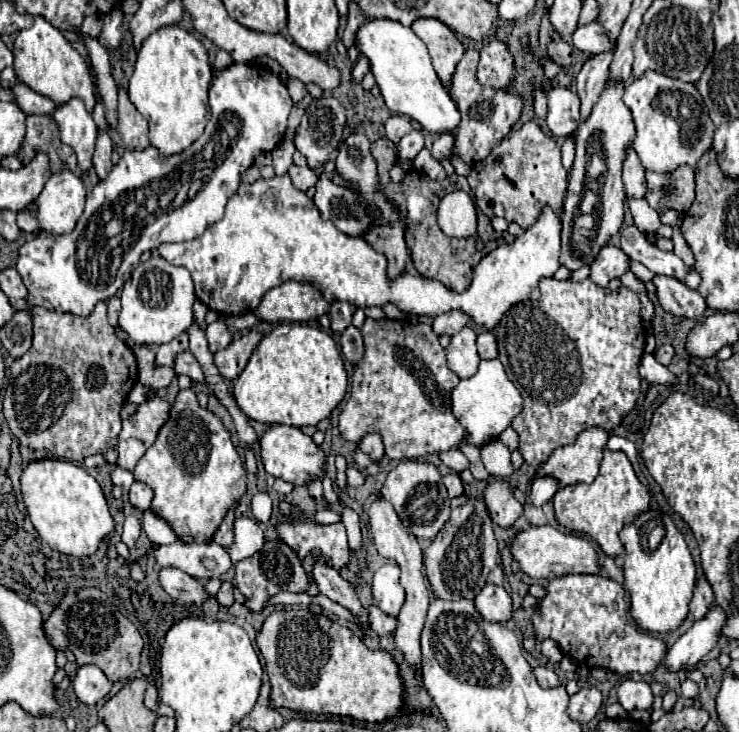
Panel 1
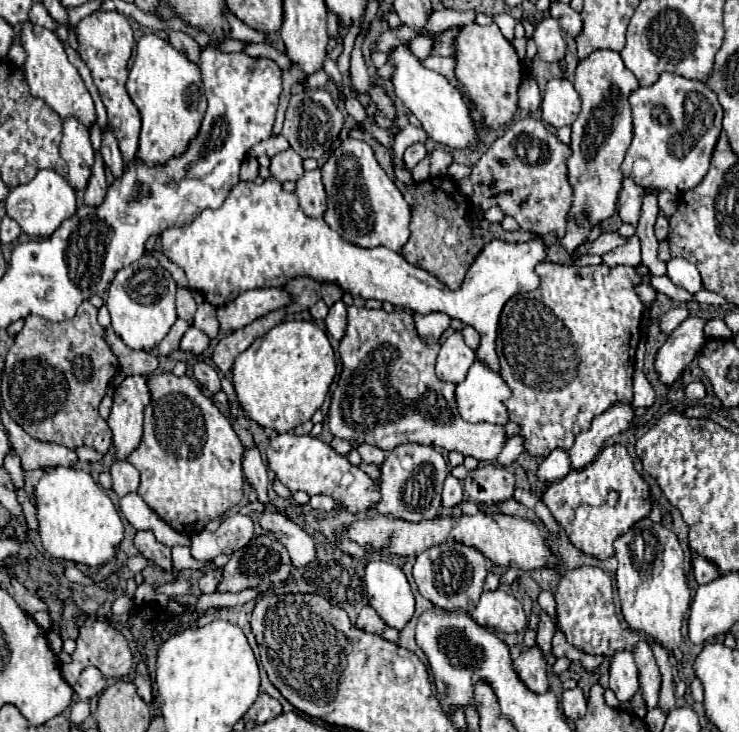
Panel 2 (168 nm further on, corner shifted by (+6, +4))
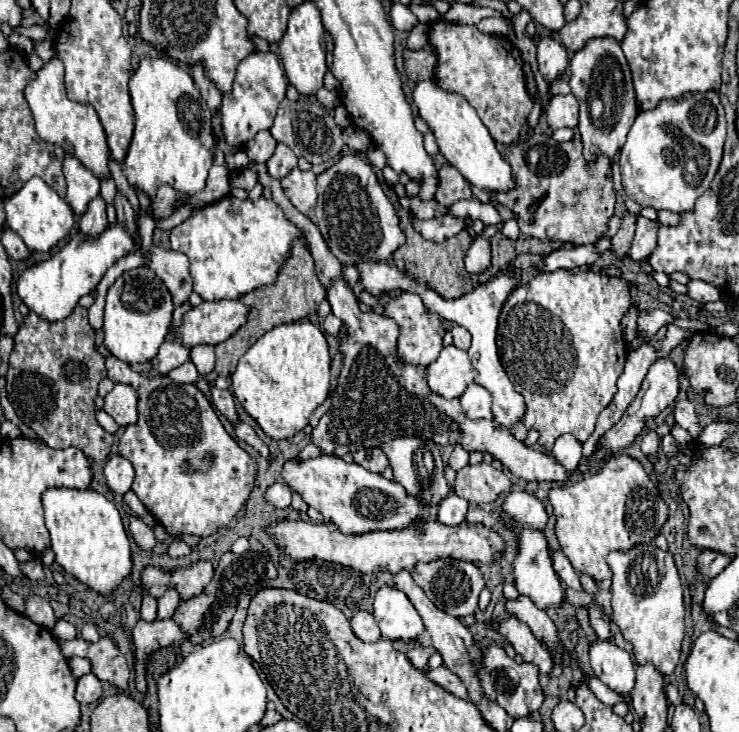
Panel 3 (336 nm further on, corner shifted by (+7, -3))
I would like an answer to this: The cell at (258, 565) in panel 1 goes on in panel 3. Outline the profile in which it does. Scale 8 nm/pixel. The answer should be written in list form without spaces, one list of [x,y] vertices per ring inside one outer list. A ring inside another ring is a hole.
[[[226,551],[220,557],[218,567],[216,567],[214,577],[208,583],[208,587],[200,595],[196,595],[188,601],[182,601],[176,607],[172,619],[186,633],[186,637],[190,639],[192,645],[200,645],[210,637],[222,635],[228,629],[234,611],[238,607],[248,607],[250,599],[262,587],[266,587],[268,581],[274,579],[274,577],[276,577],[276,567],[274,567],[274,563],[270,561],[270,557],[266,553],[250,551],[250,553],[244,553],[244,555],[238,555],[238,557],[230,559],[230,553]]]

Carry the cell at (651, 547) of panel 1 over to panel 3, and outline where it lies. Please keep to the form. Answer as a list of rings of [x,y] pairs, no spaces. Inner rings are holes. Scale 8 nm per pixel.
[[[654,543],[638,545],[626,553],[612,551],[608,555],[612,575],[612,617],[618,623],[624,639],[632,645],[632,655],[638,665],[652,663],[662,675],[670,675],[680,659],[684,639],[684,603],[682,583],[674,557],[660,551]]]

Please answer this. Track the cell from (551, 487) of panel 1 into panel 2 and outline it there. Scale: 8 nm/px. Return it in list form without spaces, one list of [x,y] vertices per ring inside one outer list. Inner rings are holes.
[[[557,448],[557,450],[553,450],[553,452],[537,466],[535,474],[537,474],[537,480],[547,482],[547,484],[553,484],[553,482],[561,480],[563,476],[567,476],[569,470],[571,470],[571,466],[569,466],[567,452],[561,450],[561,448]]]

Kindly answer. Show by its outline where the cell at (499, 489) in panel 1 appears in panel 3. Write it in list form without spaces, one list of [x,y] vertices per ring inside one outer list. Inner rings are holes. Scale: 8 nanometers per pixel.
[[[482,461],[476,465],[466,465],[460,471],[456,471],[454,493],[470,503],[476,505],[492,503],[508,489],[510,489],[510,479],[502,471],[494,469],[490,463]]]

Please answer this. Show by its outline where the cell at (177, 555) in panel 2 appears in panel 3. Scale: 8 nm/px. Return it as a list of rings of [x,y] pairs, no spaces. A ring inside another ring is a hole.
[[[174,539],[170,545],[168,545],[168,555],[172,555],[172,557],[184,557],[184,555],[188,555],[190,553],[190,547],[184,543],[184,541],[180,541],[180,539]]]

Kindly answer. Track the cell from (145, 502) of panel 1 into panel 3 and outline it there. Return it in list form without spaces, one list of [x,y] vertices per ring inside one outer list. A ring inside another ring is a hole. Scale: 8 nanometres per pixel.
[[[114,455],[106,461],[104,465],[104,477],[108,481],[108,487],[118,493],[124,495],[134,481],[134,469],[132,463],[128,459],[124,459],[122,455]]]

